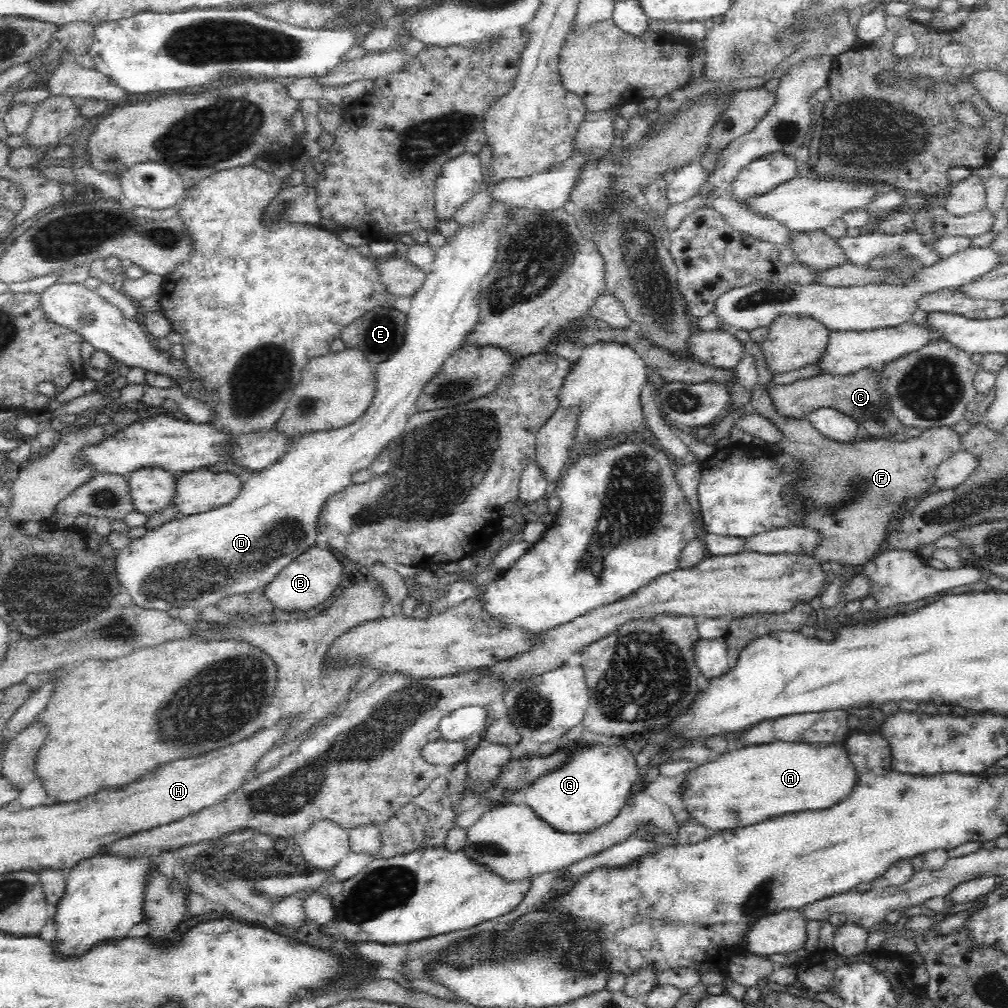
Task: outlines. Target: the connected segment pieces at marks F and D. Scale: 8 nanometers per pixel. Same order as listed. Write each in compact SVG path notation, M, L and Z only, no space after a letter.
M763 385L750 386L748 391L748 403L752 406L752 410L770 421L776 427L776 431L782 435L782 440L779 442L782 452L805 462L805 467L802 468L804 475L808 477L805 494L811 496L813 500L813 505L807 510L805 516L805 525L818 530L821 534L822 542L813 554L820 564L826 561L837 561L851 569L868 562L875 553L882 550L884 534L892 512L898 511L907 499L923 496L924 492L935 483L938 465L951 454L963 449L962 435L952 430L950 426L929 428L922 431L918 437L910 437L907 441L872 439L853 444L836 443L820 435L808 419L782 414Z
M491 195L493 198L488 206L488 212L484 214L480 222L476 224L462 224L460 228L456 230L454 236L448 237L446 239L446 244L440 246L440 248L433 249L434 259L430 264L428 264L427 269L425 270L424 282L416 292L414 292L411 299L411 307L407 312L407 321L406 321L406 332L404 337L404 342L401 344L401 347L398 349L398 352L389 356L386 360L383 360L381 363L378 363L373 366L373 370L376 375L376 392L375 396L370 402L370 406L366 408L366 412L356 418L356 420L342 426L342 428L334 428L332 430L316 431L316 432L300 432L299 436L296 438L296 442L289 448L289 451L268 468L264 468L261 471L254 472L245 477L245 483L243 489L240 491L240 494L232 501L230 504L225 504L224 506L212 509L208 512L201 512L198 514L191 514L190 516L179 516L163 525L147 531L147 533L136 539L131 539L130 544L124 549L116 551L115 558L115 567L117 570L117 577L119 578L122 587L124 587L125 592L127 592L133 600L135 606L144 609L157 609L160 611L170 611L174 608L181 607L194 607L201 608L209 605L218 605L224 598L228 596L250 593L254 590L263 590L270 581L286 566L290 564L296 556L301 552L304 552L306 548L310 548L314 542L316 542L316 536L320 531L319 528L319 516L320 512L324 512L324 504L326 501L335 494L342 492L344 488L352 484L353 476L358 472L367 472L369 466L372 464L372 461L376 458L377 454L386 447L392 439L400 436L404 426L407 423L408 417L416 413L416 404L417 399L422 393L424 385L434 374L436 374L444 361L459 347L464 345L464 340L466 336L472 332L472 328L476 326L478 322L478 312L479 312L479 294L481 291L481 284L483 283L484 277L492 270L492 267L496 264L496 258L498 258L498 250L500 250L500 242L503 239L503 232L511 226L513 223L513 216L515 212L513 210L517 207L507 200L500 200L495 196Z

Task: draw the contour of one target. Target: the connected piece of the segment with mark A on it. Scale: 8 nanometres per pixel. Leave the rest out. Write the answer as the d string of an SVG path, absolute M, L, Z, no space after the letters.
M772 742L764 746L750 746L730 751L730 754L718 755L713 759L716 762L712 762L711 759L710 764L703 764L689 772L687 776L689 791L683 796L683 803L693 818L715 832L752 826L758 824L760 820L772 819L772 816L830 808L832 804L838 804L844 796L848 796L855 787L854 784L857 784L855 765L840 744L842 743Z

